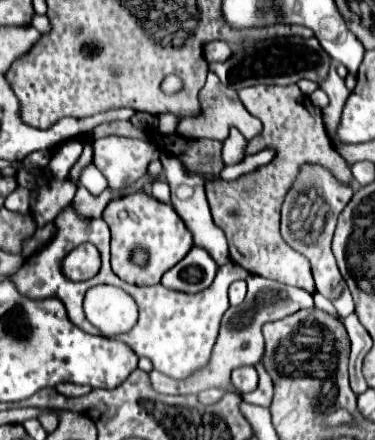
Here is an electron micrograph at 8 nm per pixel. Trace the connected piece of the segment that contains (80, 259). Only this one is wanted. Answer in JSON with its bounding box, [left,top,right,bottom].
[62,243,100,281]

